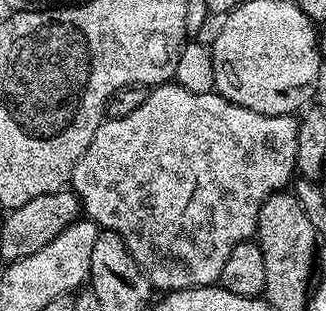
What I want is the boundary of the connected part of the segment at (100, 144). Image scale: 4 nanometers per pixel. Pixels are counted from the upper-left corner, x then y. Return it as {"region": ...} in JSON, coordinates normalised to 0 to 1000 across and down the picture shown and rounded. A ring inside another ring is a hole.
{"region":[[[518,264],[469,280],[454,299],[448,328],[423,341],[423,354],[387,367],[387,379],[359,386],[322,383],[301,405],[276,469],[264,469],[264,495],[227,534],[215,582],[218,614],[233,621],[245,643],[255,691],[307,723],[310,736],[359,746],[374,778],[399,804],[411,842],[454,884],[469,929],[494,942],[555,939],[574,926],[635,926],[660,916],[675,894],[675,871],[706,830],[706,804],[718,791],[770,775],[785,756],[785,717],[804,662],[847,617],[874,614],[899,588],[911,563],[908,534],[908,402],[905,370],[893,373],[819,373],[791,367],[779,354],[755,354],[718,328],[706,328],[672,296],[653,289],[638,299],[586,299],[552,270]]]}

